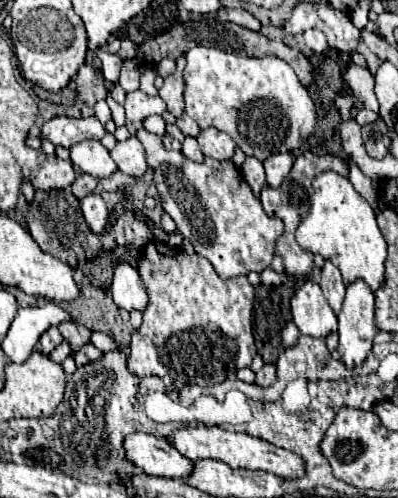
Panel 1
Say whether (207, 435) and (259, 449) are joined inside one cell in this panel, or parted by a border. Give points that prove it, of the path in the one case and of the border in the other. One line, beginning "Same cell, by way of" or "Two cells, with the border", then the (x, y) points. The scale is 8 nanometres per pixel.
Same cell, by way of (233, 439)

